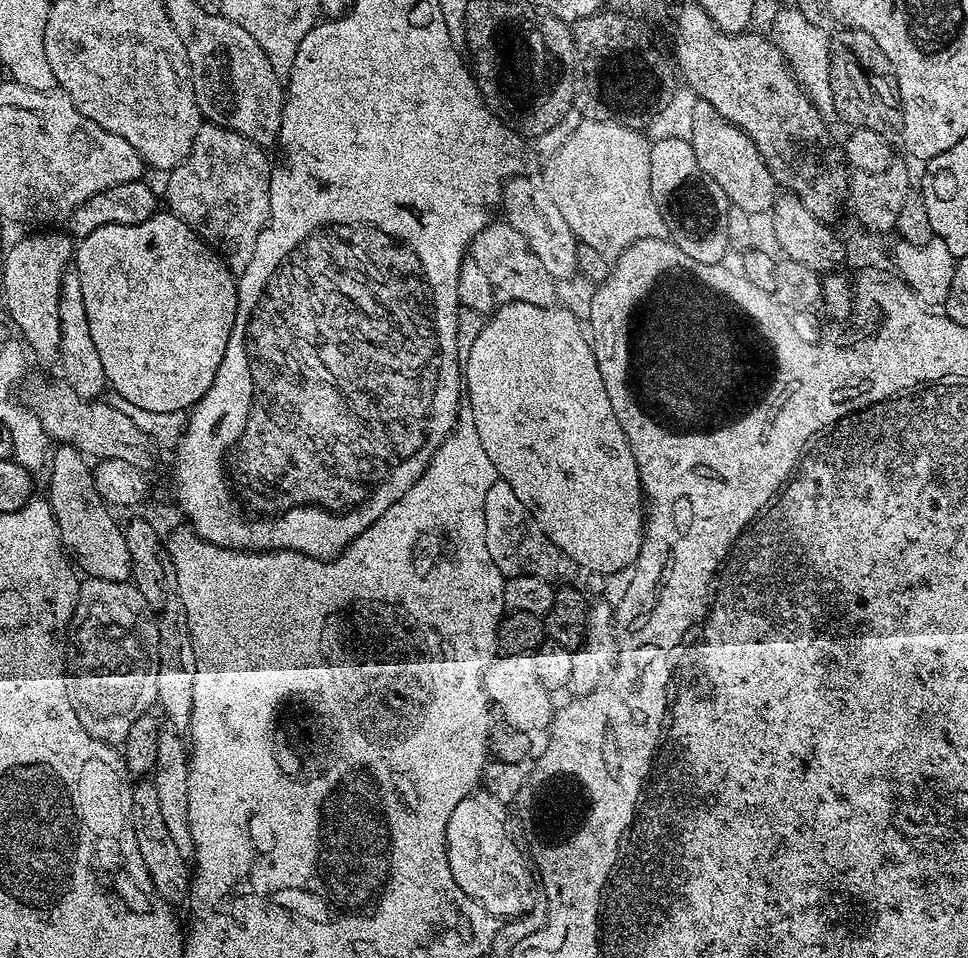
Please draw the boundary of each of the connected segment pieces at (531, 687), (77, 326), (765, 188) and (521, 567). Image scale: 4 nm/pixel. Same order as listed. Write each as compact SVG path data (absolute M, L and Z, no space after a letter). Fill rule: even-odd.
M510 652L489 659L484 670L484 689L495 711L497 708L504 715L501 716L503 723L529 734L537 734L543 728L545 731L551 725L554 715L553 693L542 686L542 678L538 678L538 670L534 667L531 654Z
M69 266L62 274L62 290L58 302L58 330L60 331L60 372L63 383L68 384L84 400L95 401L106 392L108 379L106 370L102 370L102 358L94 347L94 338L90 335L90 324L86 322L86 302L82 302L82 282L78 282L75 267Z
M697 99L694 106L694 130L690 139L694 154L698 154L698 164L702 166L702 170L706 170L706 174L710 174L710 178L714 178L714 182L718 182L718 186L722 186L722 190L726 190L729 205L748 211L771 213L778 195L778 185L764 161L764 156L760 153L760 147L752 141L751 136L743 128L731 124L710 102Z
M497 479L486 490L486 550L490 550L490 558L494 566L498 566L504 577L533 576L543 580L555 577L556 567L562 561L562 554L550 542L544 529L531 514L518 502L518 494L510 490L510 482Z

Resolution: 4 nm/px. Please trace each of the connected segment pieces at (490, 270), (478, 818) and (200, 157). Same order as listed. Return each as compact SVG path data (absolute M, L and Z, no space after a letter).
M489 222L478 235L472 237L470 257L474 262L478 262L479 269L486 274L501 297L504 295L508 300L526 302L543 308L553 307L557 303L557 294L552 276L546 274L542 262L534 258L534 250L526 246L526 238L522 238L522 234L514 230L514 226L506 222L496 223Z
M483 790L471 792L458 806L454 806L454 814L450 814L450 822L446 822L446 854L450 862L450 874L454 874L454 882L462 886L462 890L474 902L478 902L490 915L498 912L511 912L514 918L523 917L524 912L533 911L530 902L528 871L524 871L524 863L520 856L504 837L504 829L510 824L505 805L498 802L490 793Z
M201 123L186 159L167 173L167 211L182 218L224 260L233 276L240 277L254 258L258 234L268 225L270 178L273 165L263 147L234 130Z

